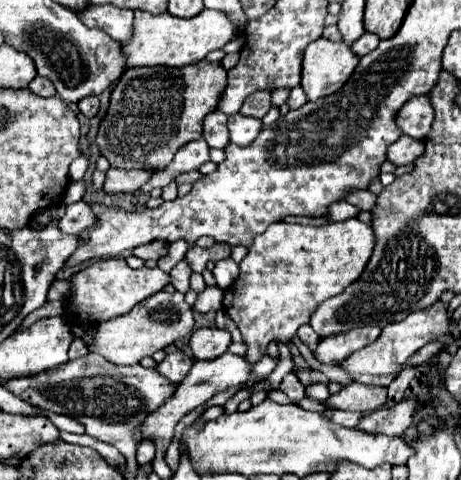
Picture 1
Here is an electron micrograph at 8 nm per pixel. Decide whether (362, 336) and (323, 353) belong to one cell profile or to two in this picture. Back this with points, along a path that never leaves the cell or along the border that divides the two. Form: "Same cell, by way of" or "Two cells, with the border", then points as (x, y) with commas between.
Same cell, by way of (334, 349)

